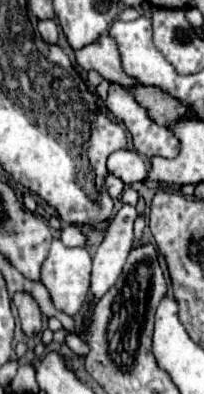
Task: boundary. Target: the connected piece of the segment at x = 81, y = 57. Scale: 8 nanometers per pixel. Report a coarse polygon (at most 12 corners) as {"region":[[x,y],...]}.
{"region":[[109,35],[77,49],[75,59],[123,87],[137,85],[123,73]]}

